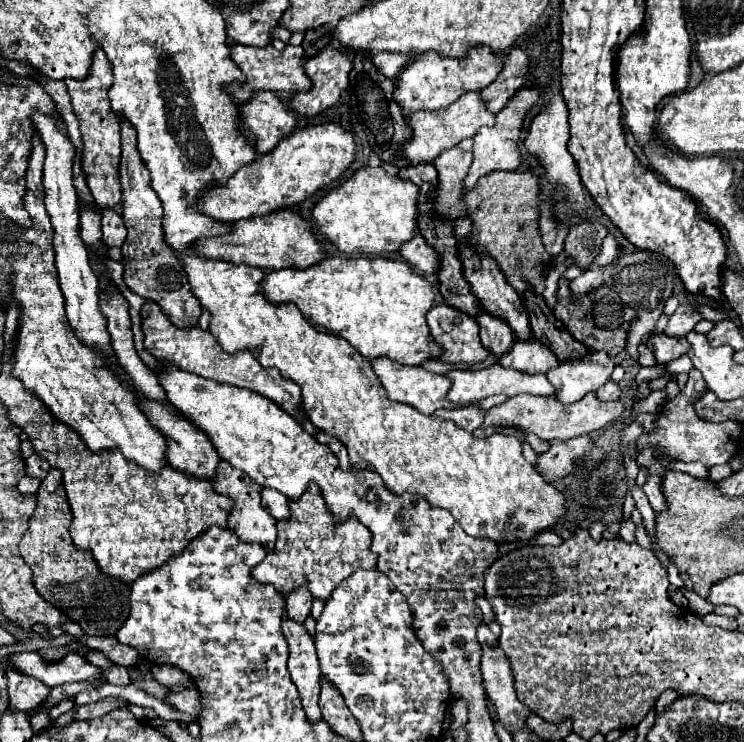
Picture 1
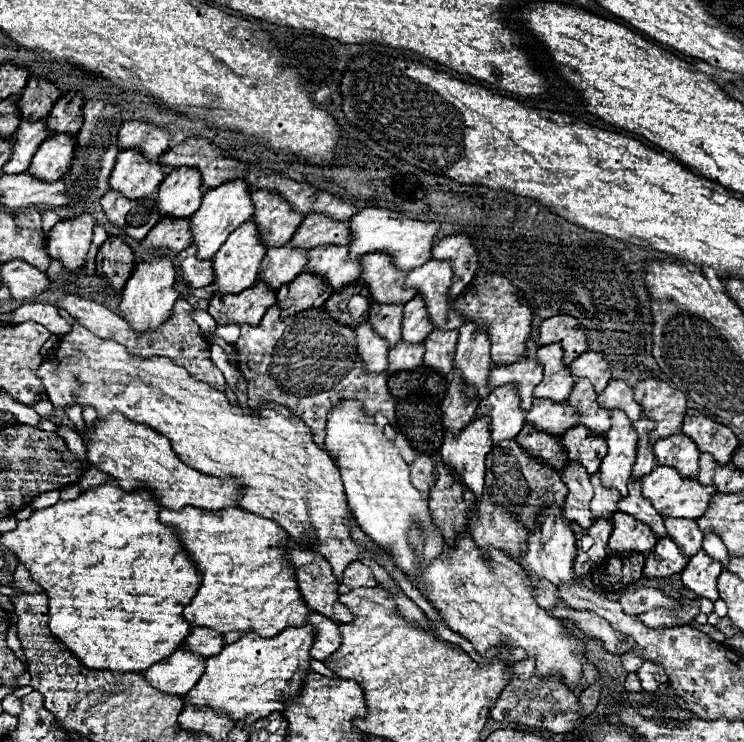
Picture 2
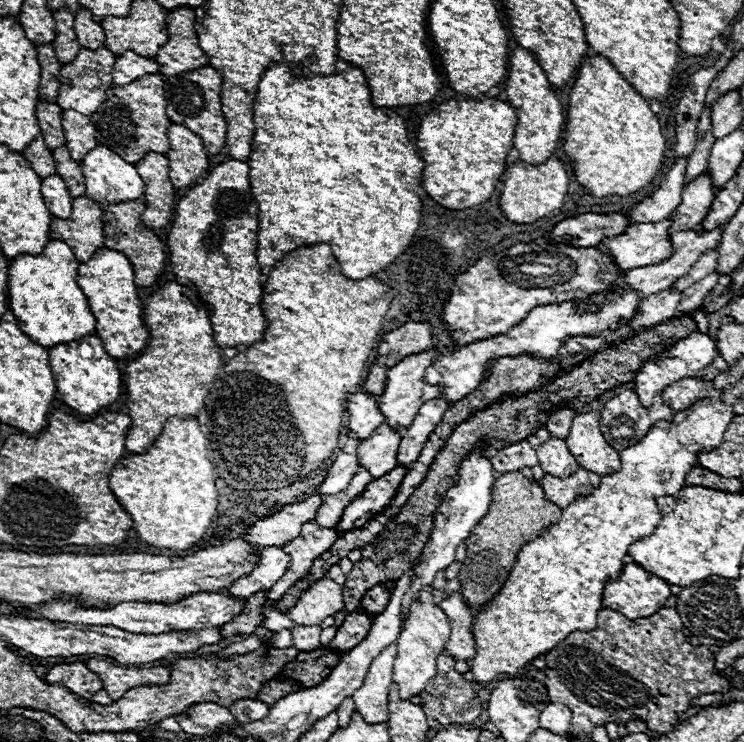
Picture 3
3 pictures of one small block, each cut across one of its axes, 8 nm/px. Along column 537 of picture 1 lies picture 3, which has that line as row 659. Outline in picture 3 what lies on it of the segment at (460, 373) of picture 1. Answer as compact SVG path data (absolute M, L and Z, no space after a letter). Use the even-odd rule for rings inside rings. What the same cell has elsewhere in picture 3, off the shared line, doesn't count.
M396 644L386 646L370 664L366 680L358 692L354 692L356 710L368 724L380 724L388 720L388 688L392 682L392 670L396 660Z

